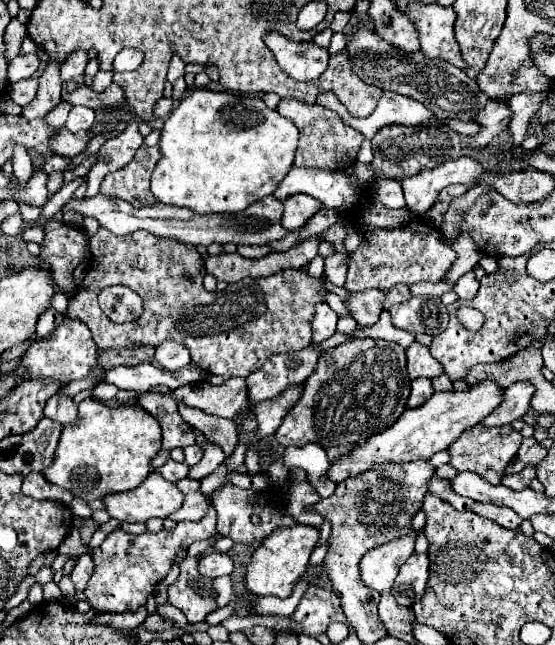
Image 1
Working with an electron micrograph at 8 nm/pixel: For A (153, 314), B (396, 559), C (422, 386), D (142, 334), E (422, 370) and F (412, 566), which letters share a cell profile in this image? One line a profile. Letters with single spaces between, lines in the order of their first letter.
A D
B
C
E
F

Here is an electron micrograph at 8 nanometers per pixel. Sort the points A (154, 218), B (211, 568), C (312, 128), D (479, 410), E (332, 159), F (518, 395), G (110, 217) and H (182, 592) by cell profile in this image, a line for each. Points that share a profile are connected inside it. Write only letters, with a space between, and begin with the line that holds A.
A G
B
C E
D
F
H

